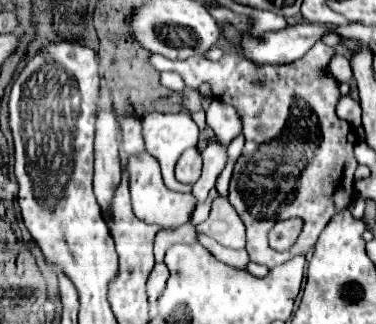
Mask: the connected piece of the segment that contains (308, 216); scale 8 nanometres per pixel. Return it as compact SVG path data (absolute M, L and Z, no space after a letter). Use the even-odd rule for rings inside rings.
M317 42L301 60L293 64L265 65L261 70L237 53L225 54L217 62L203 56L177 62L161 58L161 68L157 68L159 72L181 72L185 84L195 90L201 84L207 84L215 98L239 108L247 142L233 166L229 202L245 222L249 260L265 264L267 268L275 268L295 256L307 254L315 246L327 222L337 212L353 204L353 186L347 186L345 170L351 178L351 172L357 166L353 154L357 136L353 126L335 114L335 104L341 96L339 82L317 68L327 66L331 56L333 48ZM207 66L211 66L211 74L215 78L205 72ZM291 142L295 142L295 146L289 146ZM293 216L305 220L305 228L297 244L287 252L269 248L269 230L275 222Z

